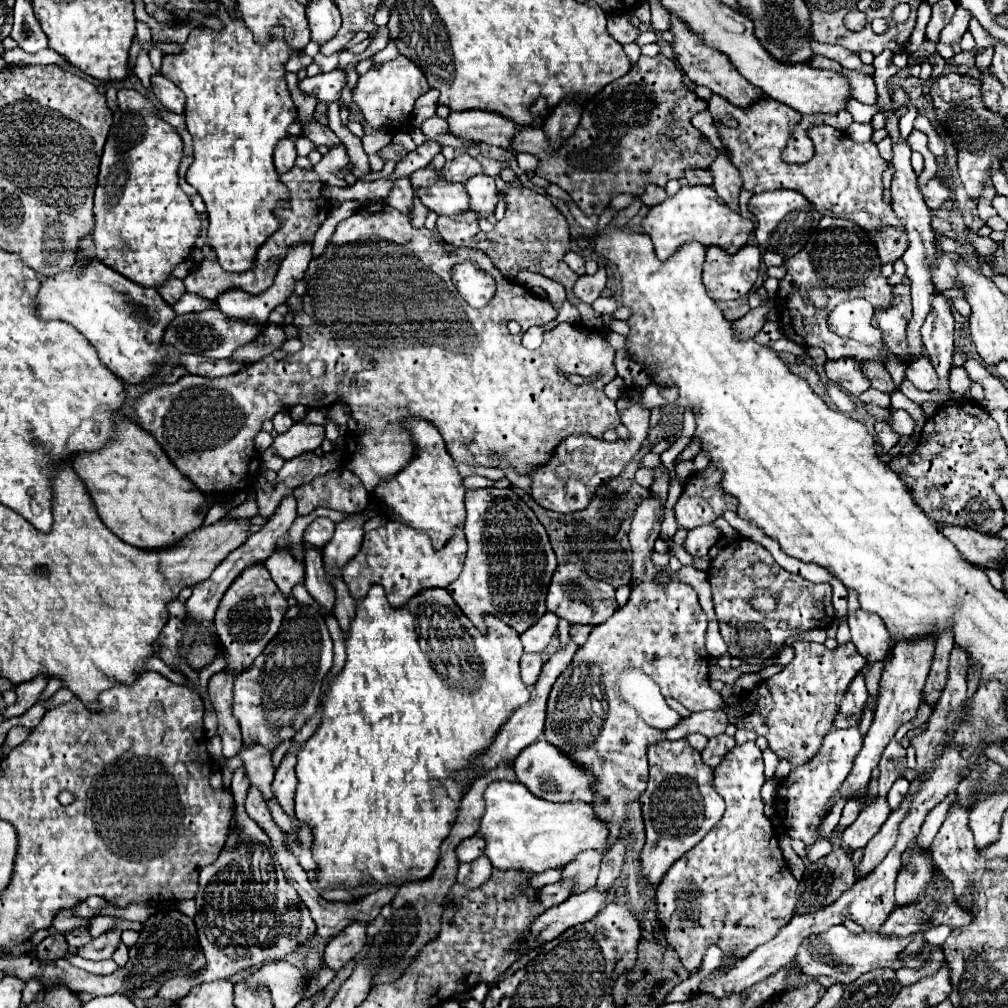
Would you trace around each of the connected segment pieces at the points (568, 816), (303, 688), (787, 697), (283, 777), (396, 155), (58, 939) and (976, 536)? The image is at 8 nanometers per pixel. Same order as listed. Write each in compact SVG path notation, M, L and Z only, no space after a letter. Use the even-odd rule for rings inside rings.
M498 780L484 792L486 810L480 820L478 834L486 840L484 854L494 868L528 870L532 874L568 864L578 852L604 848L608 828L596 820L594 810L586 802L548 802L534 796L524 784Z
M310 606L290 610L280 632L254 660L252 670L244 670L234 680L232 714L240 724L244 746L264 746L274 752L318 712L320 692L332 668L332 638L324 618Z
M798 636L792 648L796 654L790 664L786 664L776 676L760 682L754 690L744 692L738 708L724 706L724 710L732 724L746 726L764 736L778 758L786 758L792 766L800 766L818 752L822 738L832 728L832 720L838 714L848 684L866 662L852 642L828 650L824 644L806 642ZM736 714L740 714L740 718L736 718Z
M286 754L282 764L276 770L274 782L272 782L272 790L274 790L274 798L280 804L280 808L286 812L286 816L292 822L298 822L296 814L294 814L294 792L296 792L296 774L294 774L294 766L296 766L296 756Z
M388 144L386 148L380 150L380 158L382 158L382 160L394 160L394 162L400 162L400 160L406 156L406 152L408 152L408 150L404 150L404 148L398 146L398 144Z
M54 932L46 936L38 946L36 946L36 958L38 960L56 960L62 958L68 952L68 944L62 932Z
M942 524L940 532L968 562L980 568L998 568L1000 558L1004 558L1004 540L998 536L984 536L984 532L976 532L974 528L950 524Z

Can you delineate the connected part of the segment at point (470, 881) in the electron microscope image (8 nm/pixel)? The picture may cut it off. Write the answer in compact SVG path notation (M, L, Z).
M480 856L472 864L460 864L458 866L458 882L468 888L478 888L482 882L490 878L488 874L488 858Z

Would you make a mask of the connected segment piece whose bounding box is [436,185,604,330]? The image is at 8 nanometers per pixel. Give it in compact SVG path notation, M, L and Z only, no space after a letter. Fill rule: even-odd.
M522 185L511 187L507 193L504 192L504 200L506 200L506 216L500 222L496 222L496 226L490 232L482 232L478 228L478 216L472 210L466 214L460 214L456 218L440 216L436 222L436 228L442 234L444 242L448 242L456 248L470 246L470 248L484 250L492 258L494 266L506 278L516 278L516 274L520 270L530 270L530 272L538 272L554 282L560 282L566 288L568 302L578 308L582 324L592 330L602 328L604 322L602 322L600 314L596 314L590 304L580 302L572 294L572 286L578 280L578 276L562 260L564 254L570 250L570 234L568 234L566 218L556 210L556 206L550 202L548 196Z

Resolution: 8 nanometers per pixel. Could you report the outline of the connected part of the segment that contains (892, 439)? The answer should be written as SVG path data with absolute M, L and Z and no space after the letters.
M878 420L878 424L876 424L876 436L878 436L878 444L880 444L882 450L890 450L898 442L898 436L890 430L890 426L884 420Z

